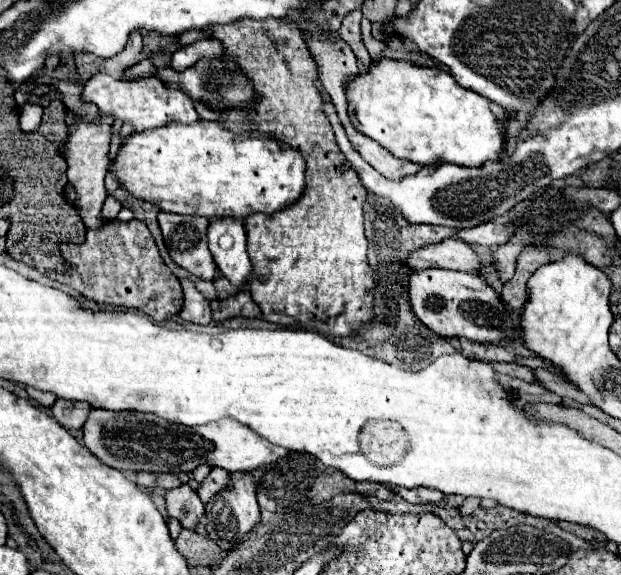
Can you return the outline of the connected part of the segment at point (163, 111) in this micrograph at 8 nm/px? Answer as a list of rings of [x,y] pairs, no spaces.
[[[96,74],[88,80],[82,98],[94,102],[102,114],[112,114],[116,120],[134,124],[134,132],[158,128],[168,122],[192,124],[192,122],[200,120],[190,96],[186,96],[178,90],[166,88],[162,84],[162,80],[158,80],[156,76],[148,76],[142,80],[134,80],[134,82],[124,82],[124,80],[116,80],[116,78],[108,76],[108,74]]]

